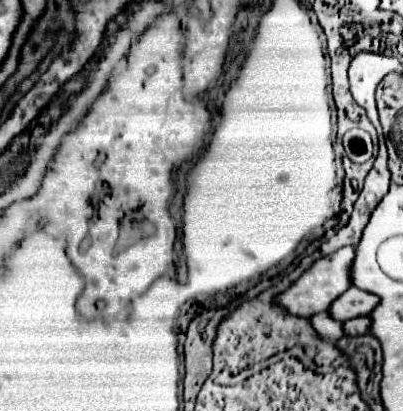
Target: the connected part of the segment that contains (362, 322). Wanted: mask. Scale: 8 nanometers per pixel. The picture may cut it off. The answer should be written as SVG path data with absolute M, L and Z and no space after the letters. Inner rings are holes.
M357 317L357 319L349 319L343 323L343 333L353 337L353 335L365 335L369 329L369 317Z

